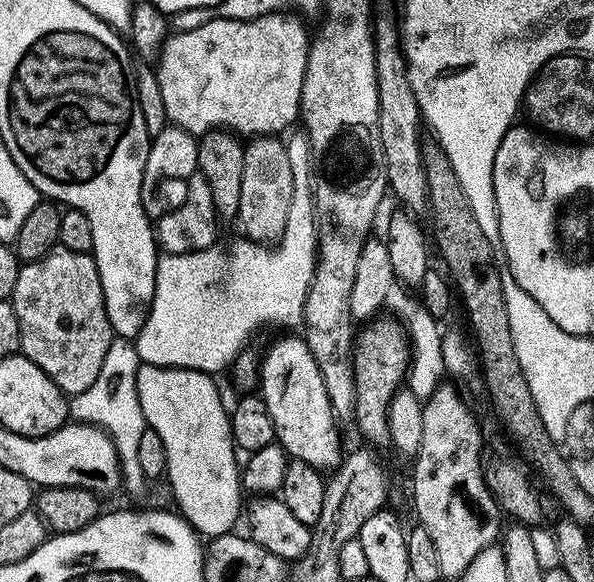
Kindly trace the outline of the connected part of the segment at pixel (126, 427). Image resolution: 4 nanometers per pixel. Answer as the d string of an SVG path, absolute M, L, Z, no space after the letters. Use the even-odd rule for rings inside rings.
M115 337L112 345L108 349L108 357L104 357L104 369L100 369L100 377L84 389L84 393L73 396L68 403L68 411L77 422L91 423L93 427L98 427L109 435L114 448L118 454L118 462L122 465L122 487L130 490L132 494L138 495L146 487L146 471L142 468L142 463L138 458L142 455L142 434L147 434L148 428L146 418L140 409L140 401L136 393L137 369L140 364L138 348L129 339Z

